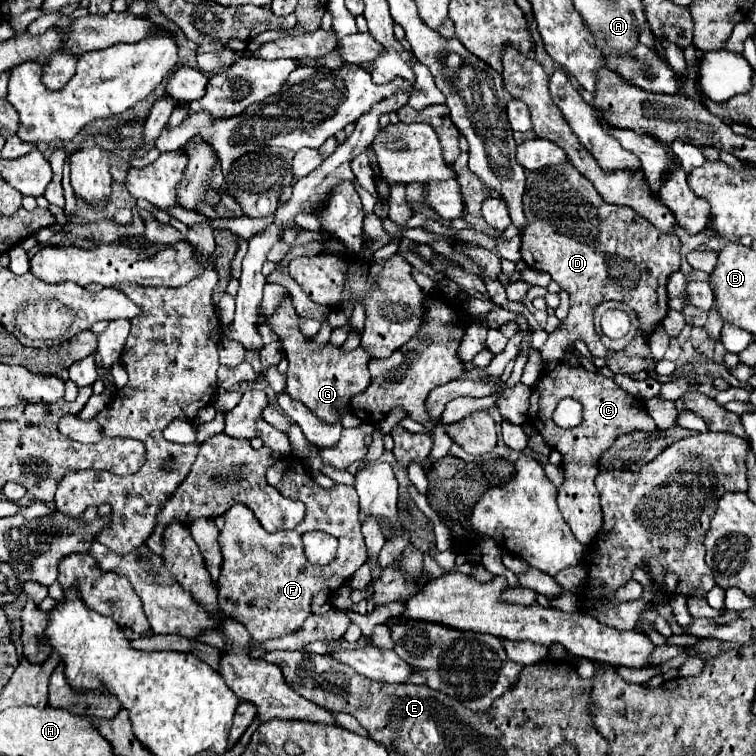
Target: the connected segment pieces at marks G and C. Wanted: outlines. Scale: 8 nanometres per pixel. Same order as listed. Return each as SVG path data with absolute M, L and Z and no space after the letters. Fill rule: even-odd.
M291 294L281 298L281 304L277 310L265 320L271 330L279 336L283 344L283 352L289 360L289 370L287 370L287 394L295 400L301 400L307 408L311 408L319 418L325 422L333 424L339 422L347 412L349 412L349 400L363 392L369 384L369 370L367 362L371 356L367 356L365 348L355 348L355 350L345 350L343 346L333 346L333 344L321 344L315 350L309 350L311 338L307 338L299 330L301 316L293 308Z
M557 362L553 368L547 366L531 388L531 400L529 400L531 406L529 406L527 420L545 438L545 442L551 448L559 450L563 456L561 468L565 474L565 482L559 488L557 504L563 512L563 518L571 526L575 538L583 544L589 544L591 538L603 526L603 510L599 504L599 492L595 488L595 476L601 470L599 456L603 456L603 452L611 448L615 438L621 434L629 434L635 430L653 432L657 428L655 420L643 408L641 400L629 396L620 387L613 386L613 390L609 390L610 384L611 380L607 380L606 377L603 380L601 374L589 372L583 366L569 366L565 362ZM563 398L573 398L583 404L583 422L575 428L563 430L555 426L555 422L551 420L551 412Z

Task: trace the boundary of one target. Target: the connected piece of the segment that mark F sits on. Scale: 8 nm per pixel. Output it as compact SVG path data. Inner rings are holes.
M291 456L279 458L279 462L271 464L271 468L267 468L267 482L271 486L275 486L285 497L305 502L307 512L305 512L305 518L301 520L301 524L293 530L287 530L287 532L269 534L259 524L259 520L255 520L251 508L247 508L245 504L235 504L225 512L225 528L219 534L219 544L221 544L221 554L223 554L221 576L217 580L219 606L229 618L241 622L247 628L247 632L251 634L251 640L257 644L299 632L303 628L303 622L311 614L313 598L319 592L325 592L325 596L337 594L339 588L367 562L367 546L365 546L365 540L361 534L361 524L359 524L359 496L355 496L355 488L337 484L329 490L323 490L313 480L309 466L303 460L291 458ZM309 530L327 532L339 540L341 554L335 558L335 562L331 562L325 568L311 566L311 570L309 570L307 558L303 554L303 542L301 542L301 536Z

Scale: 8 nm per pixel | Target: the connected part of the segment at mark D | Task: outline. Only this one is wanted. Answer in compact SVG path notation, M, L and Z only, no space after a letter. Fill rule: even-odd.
M569 162L527 172L523 208L527 228L521 232L521 260L529 268L549 272L571 300L567 318L549 334L549 340L541 348L541 358L547 362L561 360L569 346L583 340L595 358L607 360L607 368L647 370L645 360L653 360L653 356L641 336L621 352L599 348L599 334L593 328L593 310L599 302L619 300L639 314L643 332L661 322L669 312L667 280L673 272L681 270L683 256L679 238L659 232L649 220L627 206L607 204L595 186Z

